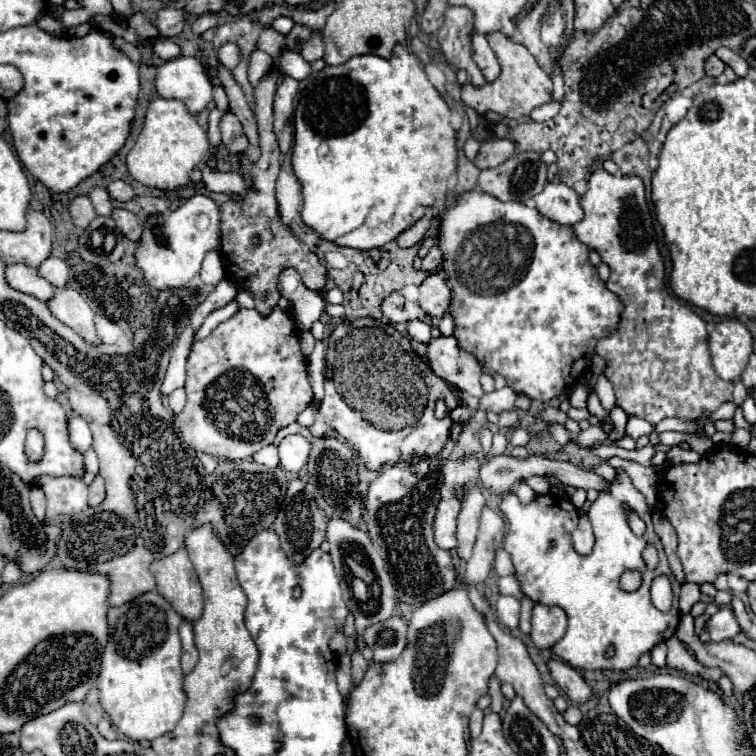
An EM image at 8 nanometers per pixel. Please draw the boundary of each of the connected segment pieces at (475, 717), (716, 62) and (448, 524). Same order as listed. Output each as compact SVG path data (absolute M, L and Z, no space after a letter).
M475 709L470 717L469 722L469 730L470 730L470 737L474 739L480 735L482 730L482 724L485 714L482 713L483 711L480 709Z
M710 56L704 64L704 70L708 76L720 76L724 72L724 62L720 62L720 58L716 56Z
M458 498L440 500L438 510L436 510L436 518L434 518L434 540L444 550L456 548L458 512L460 512L460 500Z

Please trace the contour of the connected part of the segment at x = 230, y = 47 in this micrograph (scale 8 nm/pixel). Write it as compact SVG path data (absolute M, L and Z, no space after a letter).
M228 42L222 44L220 50L218 50L218 62L224 68L228 68L228 70L236 68L236 64L240 62L240 50L238 50L238 46L236 44L228 44Z

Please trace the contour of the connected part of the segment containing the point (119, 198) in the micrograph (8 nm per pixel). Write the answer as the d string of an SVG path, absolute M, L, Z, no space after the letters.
M114 180L114 182L108 186L108 194L110 194L110 198L116 200L116 202L130 202L130 200L136 196L134 188L132 188L128 182L124 182L124 180Z

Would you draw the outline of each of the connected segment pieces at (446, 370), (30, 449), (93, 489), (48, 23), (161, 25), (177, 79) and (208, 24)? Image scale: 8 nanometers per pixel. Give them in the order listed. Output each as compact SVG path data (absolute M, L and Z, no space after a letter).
M454 336L432 338L426 344L426 356L434 374L446 380L452 388L468 392L470 396L476 398L484 394L478 382L482 366L472 354L468 354L464 348L458 346L458 340Z
M30 430L25 439L26 454L30 458L38 458L42 454L42 434L38 430Z
M98 474L90 484L90 506L98 506L104 500L104 478Z
M49 15L39 17L36 24L42 30L46 30L46 32L50 32L51 34L56 34L57 36L64 36L66 34L66 29L62 23L51 18Z
M162 8L158 10L158 18L156 18L156 28L160 30L160 34L164 38L172 38L176 34L180 34L186 26L186 12L178 10L178 8Z
M194 56L164 62L156 74L156 90L162 98L182 100L190 114L202 112L212 102L212 84Z
M202 14L202 16L198 16L198 18L194 20L192 30L194 30L194 34L202 34L204 30L214 28L216 24L218 24L218 20L216 20L216 16L214 16L214 14Z

